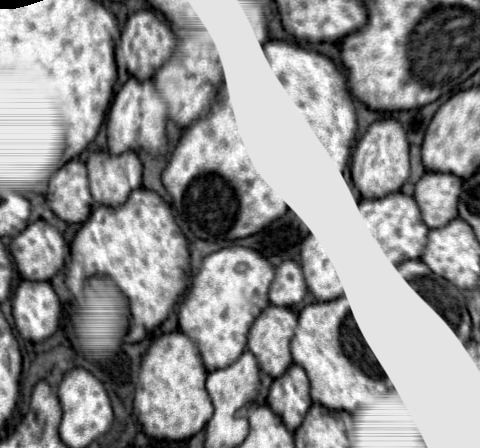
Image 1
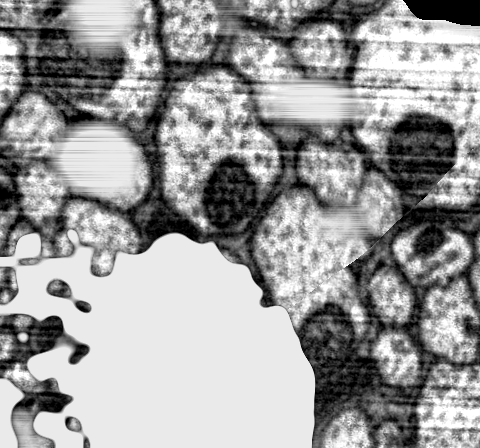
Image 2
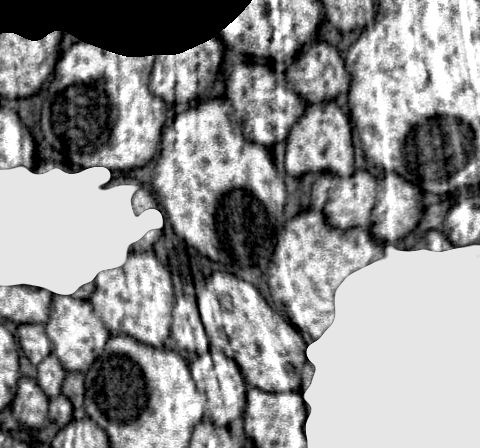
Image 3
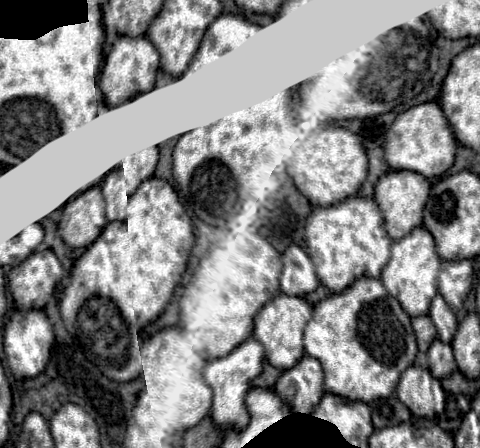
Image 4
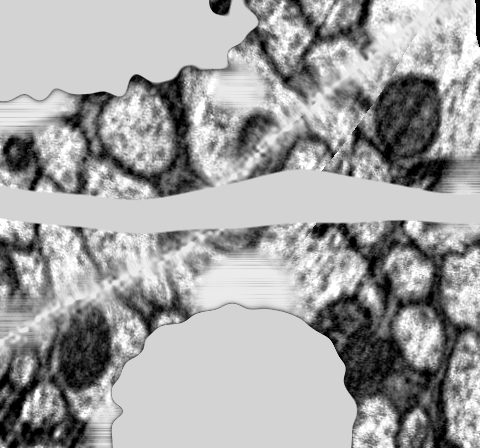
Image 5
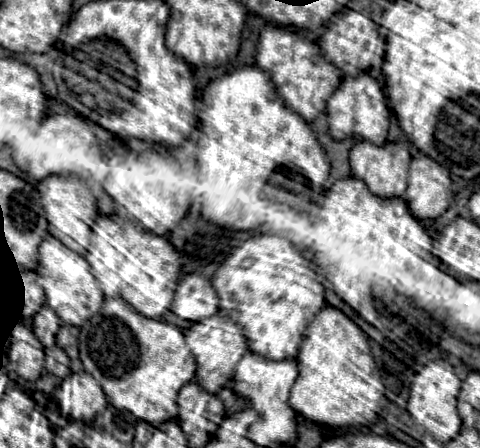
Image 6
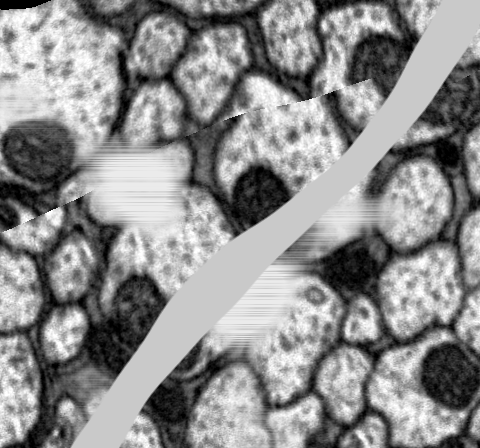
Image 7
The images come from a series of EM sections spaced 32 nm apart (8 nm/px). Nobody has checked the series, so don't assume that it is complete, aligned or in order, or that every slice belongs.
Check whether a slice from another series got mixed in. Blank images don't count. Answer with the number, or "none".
none

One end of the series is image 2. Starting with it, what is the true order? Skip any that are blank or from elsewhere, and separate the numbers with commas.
2, 5, 4, 7, 6, 1, 3

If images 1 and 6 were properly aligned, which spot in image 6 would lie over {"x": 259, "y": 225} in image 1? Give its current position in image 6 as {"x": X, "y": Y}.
{"x": 229, "y": 224}

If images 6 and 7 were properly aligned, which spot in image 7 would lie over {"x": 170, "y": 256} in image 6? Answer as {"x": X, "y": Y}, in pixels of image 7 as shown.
{"x": 386, "y": 276}

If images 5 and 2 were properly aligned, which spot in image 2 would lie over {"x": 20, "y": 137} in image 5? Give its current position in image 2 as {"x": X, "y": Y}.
{"x": 4, "y": 181}

